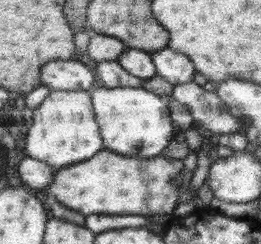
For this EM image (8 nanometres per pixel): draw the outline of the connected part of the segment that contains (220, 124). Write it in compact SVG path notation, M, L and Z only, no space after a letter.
M195 82L178 84L173 87L168 96L169 103L172 101L183 102L192 114L192 117L202 127L211 131L215 136L225 133L241 133L243 127L237 117L234 117L226 105L221 102L216 92L204 90Z

